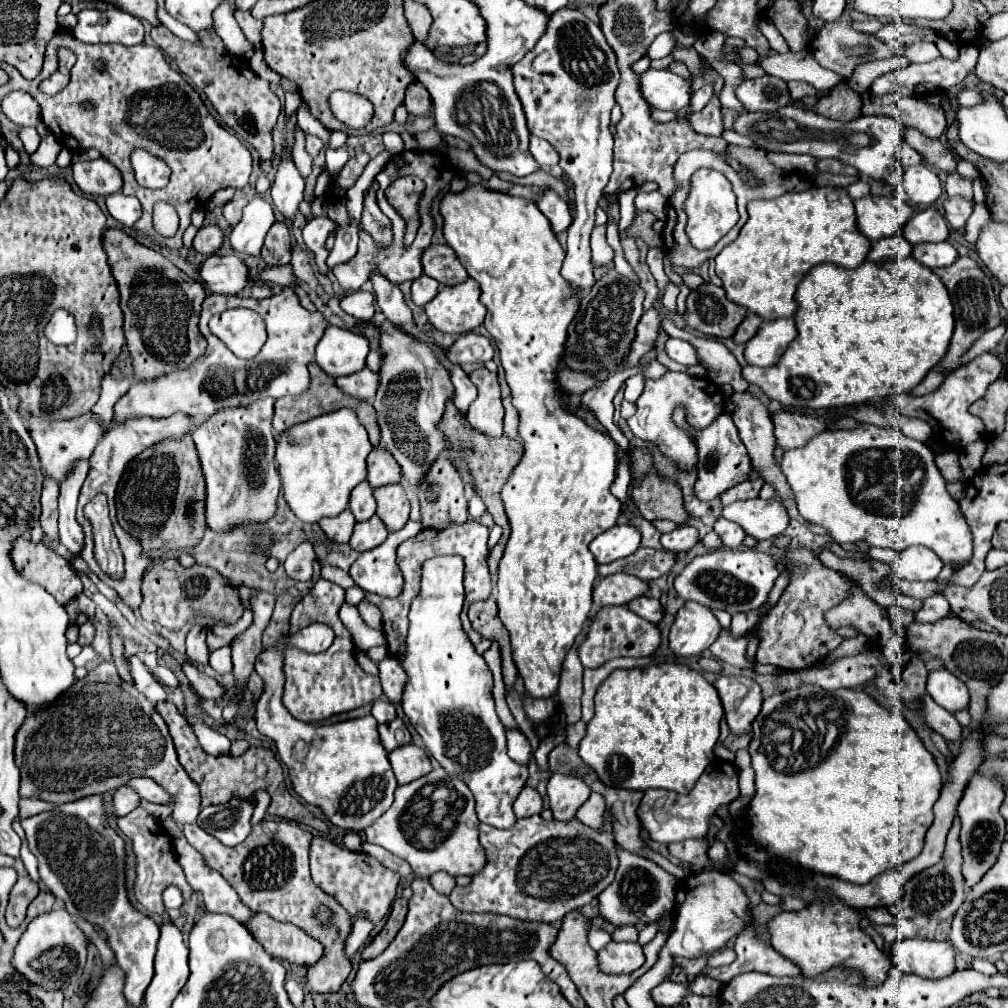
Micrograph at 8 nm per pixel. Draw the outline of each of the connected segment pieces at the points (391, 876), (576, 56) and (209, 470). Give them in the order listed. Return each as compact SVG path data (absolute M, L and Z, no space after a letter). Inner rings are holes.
M313 837L311 841L311 877L313 881L327 893L331 893L351 915L357 911L367 911L369 919L377 923L383 919L397 893L399 885L399 873L383 867L377 859L363 851L347 851L343 847L337 847L333 841L323 837Z
M559 9L551 15L545 35L537 41L515 67L515 89L523 103L529 133L549 141L559 153L559 167L577 185L575 203L577 219L567 229L567 255L561 275L571 289L585 295L593 279L589 235L595 227L597 201L611 175L613 135L609 131L609 111L615 105L615 89L619 83L619 69L615 53L607 45L599 25L579 9Z
M265 397L247 409L225 409L191 433L207 483L207 525L215 531L241 523L263 523L275 513L281 481L273 461L273 403Z

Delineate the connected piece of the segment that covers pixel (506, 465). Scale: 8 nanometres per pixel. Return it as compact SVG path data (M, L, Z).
M449 399L447 405L445 405L445 411L443 411L443 417L439 421L441 425L439 431L449 439L451 447L447 449L447 455L451 459L451 463L461 471L467 471L467 475L471 477L471 489L477 497L483 499L487 511L491 513L493 521L503 529L503 535L499 539L499 543L491 549L489 553L489 571L491 575L497 575L497 565L499 565L499 559L503 555L503 549L505 549L505 543L509 539L509 533L511 533L511 527L509 527L509 519L507 519L507 513L503 509L503 501L501 501L501 489L507 481L507 477L513 473L513 469L517 467L517 463L521 461L523 457L523 443L517 441L517 439L511 439L507 435L501 435L501 437L487 437L485 433L481 433L479 429L473 429L467 421L467 415L461 413L455 403Z

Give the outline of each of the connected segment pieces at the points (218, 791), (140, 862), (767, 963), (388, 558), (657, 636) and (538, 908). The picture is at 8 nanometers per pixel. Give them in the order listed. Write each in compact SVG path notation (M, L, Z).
M157 703L155 705L157 713L165 719L167 727L169 727L169 733L175 741L175 749L177 749L177 755L179 755L179 763L183 765L183 769L187 771L187 775L199 785L201 789L201 805L207 807L207 805L219 805L219 803L225 803L231 799L233 793L241 795L241 797L253 797L253 791L255 789L267 789L269 795L271 795L271 805L269 805L269 811L271 815L277 815L277 817L285 817L285 819L293 819L297 823L303 823L303 825L309 825L311 829L319 831L319 833L329 833L329 827L325 821L317 819L313 813L309 813L305 809L305 805L295 799L293 795L289 795L289 791L285 789L285 783L283 783L283 769L281 769L281 763L277 761L275 753L271 749L265 749L265 747L249 747L245 755L241 757L231 757L231 755L223 755L221 759L219 757L211 757L203 751L203 747L199 745L191 725L187 723L187 719L183 717L183 713L177 711L177 707L173 703Z
M143 807L133 809L125 817L119 817L117 825L131 839L133 851L137 855L137 881L135 881L135 897L137 897L137 901L149 913L163 913L161 893L163 893L163 889L167 885L178 885L185 901L188 901L193 890L188 884L187 879L185 879L185 873L183 873L181 865L177 863L175 853L171 851L171 839L169 839L169 835L165 835L163 825L159 825Z
M745 929L745 933L737 937L735 953L737 953L737 959L731 965L707 969L707 975L721 983L727 983L733 977L741 973L749 973L749 971L767 973L773 977L799 977L801 975L801 969L797 969L793 961L789 961L787 957L781 957L781 953L777 953L773 947L761 943L755 937L753 929Z
M407 521L403 529L389 533L385 543L381 543L371 551L361 553L349 571L355 585L369 593L377 593L383 597L397 597L403 591L405 579L395 561L395 551L399 543L417 535L421 529L423 527L419 521Z
M613 605L613 607L601 607L589 619L587 637L577 647L577 653L579 653L579 659L581 659L583 667L597 669L597 667L605 665L607 661L617 659L617 657L633 657L633 659L653 657L653 653L659 647L659 643L661 643L661 629L659 629L659 625L639 617L627 605Z
M605 811L603 833L585 827L577 819L565 825L561 821L545 821L541 815L517 819L511 829L481 823L479 833L487 851L487 863L467 887L451 891L449 899L459 911L489 911L523 921L553 923L595 899L613 881L619 865L609 811Z

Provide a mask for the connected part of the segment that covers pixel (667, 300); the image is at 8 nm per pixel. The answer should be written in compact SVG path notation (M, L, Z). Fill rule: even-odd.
M669 283L667 289L665 289L665 295L663 295L663 305L665 305L669 311L673 311L673 313L677 313L677 305L675 305L677 293L679 293L679 289L677 289L673 283Z

